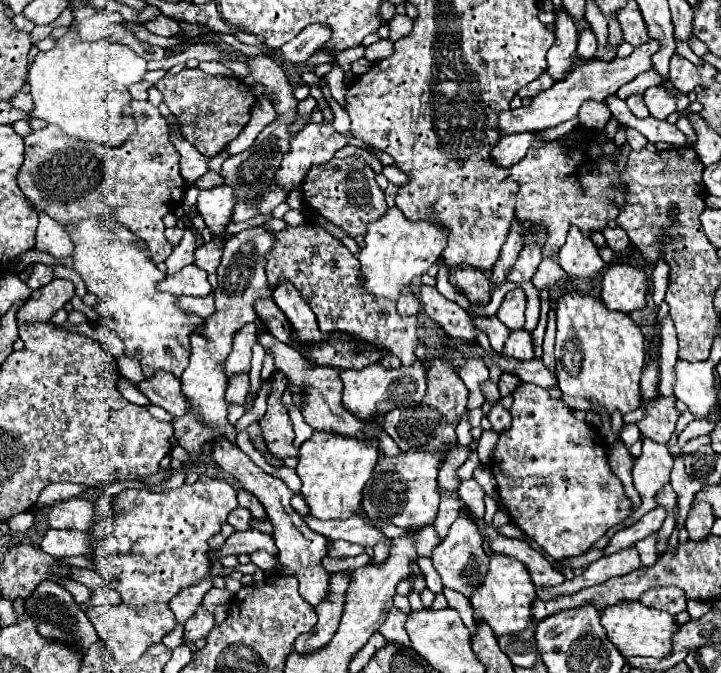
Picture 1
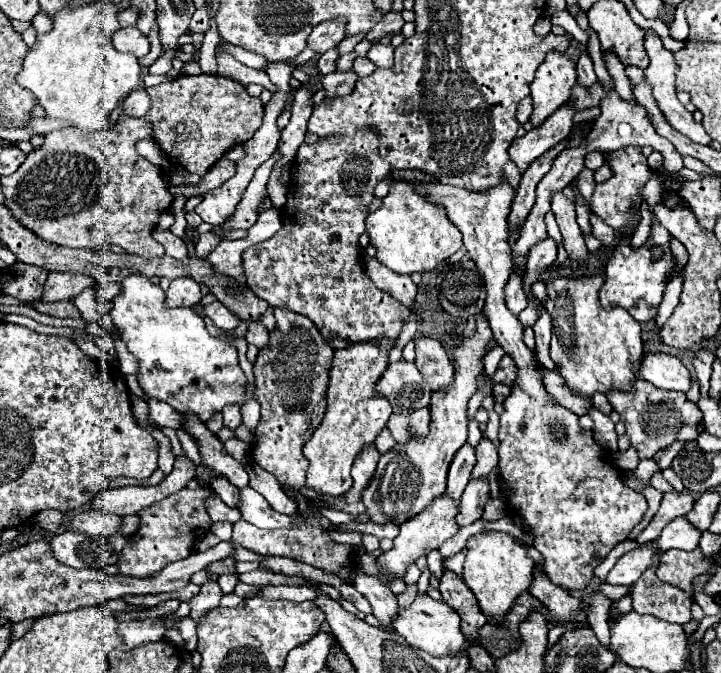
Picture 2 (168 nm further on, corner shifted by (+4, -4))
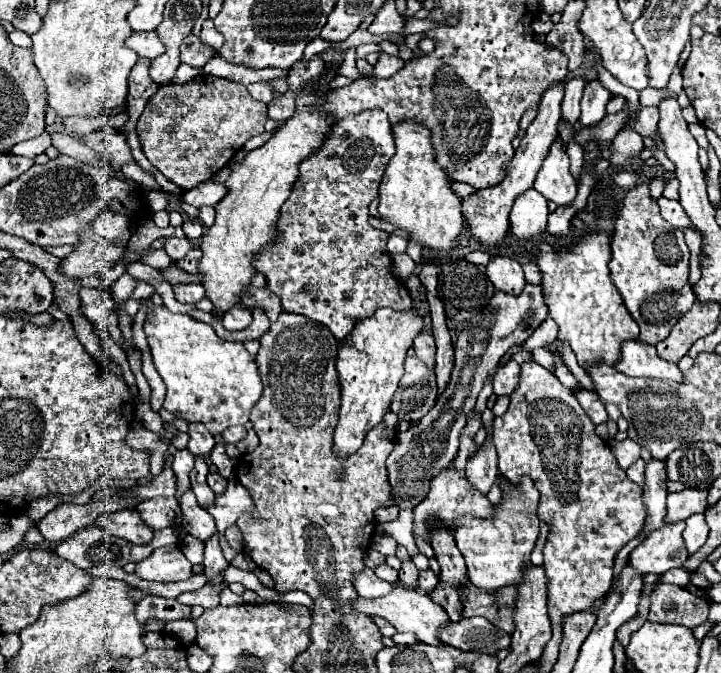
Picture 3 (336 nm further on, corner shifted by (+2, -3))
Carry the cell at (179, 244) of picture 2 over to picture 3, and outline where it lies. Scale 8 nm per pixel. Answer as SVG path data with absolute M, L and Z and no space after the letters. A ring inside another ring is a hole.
M176 237L166 239L166 245L164 245L164 251L170 255L172 261L182 259L190 249L192 249L192 243L188 239L176 239Z

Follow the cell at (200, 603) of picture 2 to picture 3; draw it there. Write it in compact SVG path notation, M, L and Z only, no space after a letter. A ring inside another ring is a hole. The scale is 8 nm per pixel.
M218 531L206 541L204 549L204 575L210 579L210 585L222 583L224 579L220 577L220 571L228 565L228 561L222 555L222 547L218 541Z

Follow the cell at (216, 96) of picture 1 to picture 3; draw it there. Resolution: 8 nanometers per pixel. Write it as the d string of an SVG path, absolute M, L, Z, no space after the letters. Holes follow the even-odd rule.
M198 75L184 85L176 85L176 83L162 85L150 97L142 117L138 119L138 137L148 161L166 179L188 191L214 177L214 173L218 173L220 169L224 169L250 137L264 133L266 119L268 119L266 103L256 101L244 85L212 75Z

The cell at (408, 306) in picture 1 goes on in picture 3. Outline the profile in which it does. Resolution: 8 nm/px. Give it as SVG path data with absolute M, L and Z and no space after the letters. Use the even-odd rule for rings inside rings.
M396 253L394 255L394 275L400 277L402 281L408 279L408 275L414 271L416 263L406 255L406 253Z

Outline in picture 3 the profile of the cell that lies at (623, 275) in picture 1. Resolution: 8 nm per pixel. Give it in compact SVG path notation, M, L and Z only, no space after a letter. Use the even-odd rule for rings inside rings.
M646 183L632 187L616 219L612 235L612 259L608 263L612 281L618 287L626 309L640 327L638 341L646 345L658 345L664 341L678 319L694 305L696 297L688 281L690 251L684 243L680 229L670 227L662 219L658 203L650 197Z

